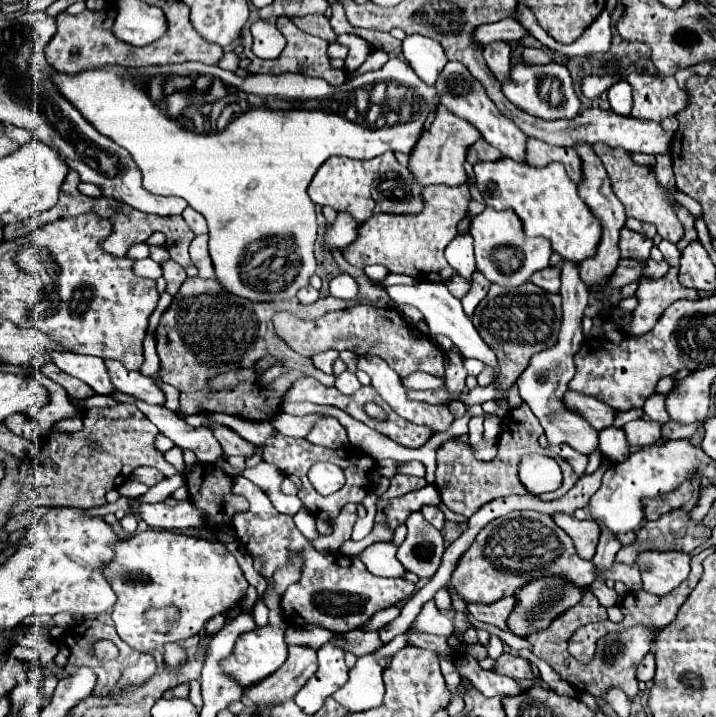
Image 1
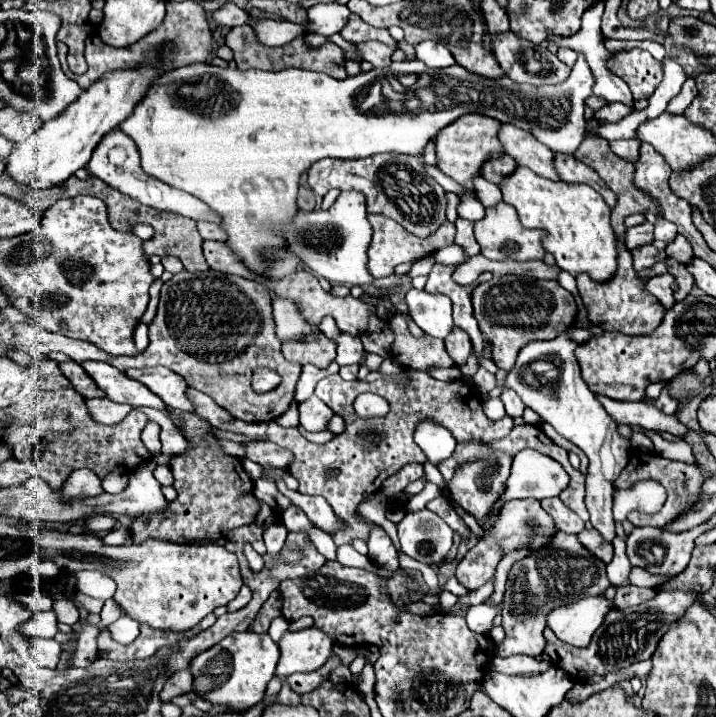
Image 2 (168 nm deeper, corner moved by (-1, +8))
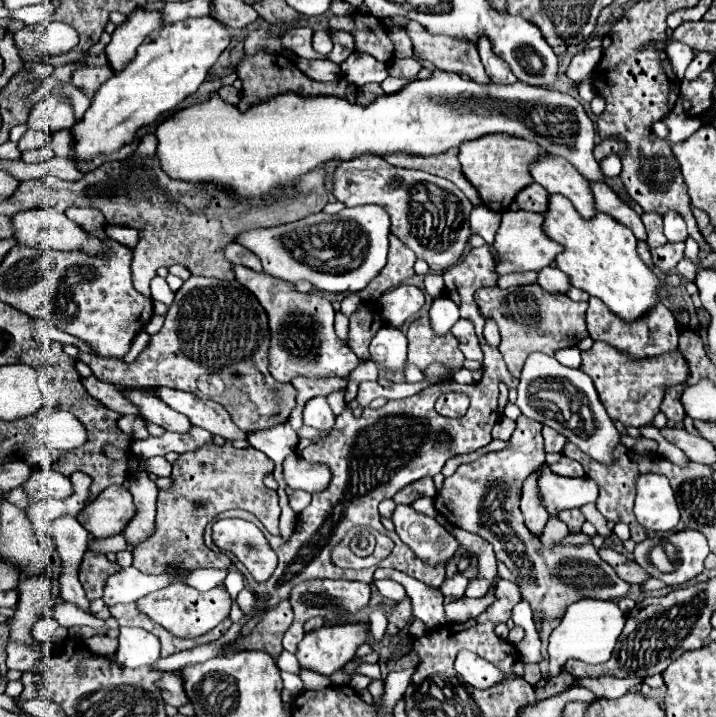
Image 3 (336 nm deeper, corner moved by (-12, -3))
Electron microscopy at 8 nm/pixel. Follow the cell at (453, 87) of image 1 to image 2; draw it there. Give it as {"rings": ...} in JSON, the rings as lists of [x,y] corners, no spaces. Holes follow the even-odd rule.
{"rings":[[[501,123],[499,141],[517,165],[525,165],[545,179],[559,179],[553,169],[553,151],[547,145],[541,145],[529,131],[519,129],[513,123]]]}

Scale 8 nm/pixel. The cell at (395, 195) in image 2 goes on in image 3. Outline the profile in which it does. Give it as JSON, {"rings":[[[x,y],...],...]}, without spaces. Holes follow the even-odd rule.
{"rings":[[[360,156],[342,162],[332,176],[334,196],[346,206],[378,204],[392,220],[392,234],[400,238],[430,270],[446,270],[454,266],[474,234],[470,228],[472,204],[460,188],[446,178],[436,178],[422,170],[406,170],[390,166],[380,156]]]}

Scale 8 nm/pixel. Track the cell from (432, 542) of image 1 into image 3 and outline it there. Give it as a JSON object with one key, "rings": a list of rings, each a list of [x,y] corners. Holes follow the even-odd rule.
{"rings":[[[398,504],[392,514],[392,522],[400,540],[428,564],[448,562],[460,546],[444,526],[430,516],[418,514],[412,506]]]}

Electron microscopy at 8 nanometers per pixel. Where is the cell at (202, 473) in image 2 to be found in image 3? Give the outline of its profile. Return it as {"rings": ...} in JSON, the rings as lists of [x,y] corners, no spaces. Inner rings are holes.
{"rings":[[[230,442],[204,444],[198,450],[184,452],[172,464],[172,486],[158,490],[156,534],[134,548],[134,566],[144,574],[162,574],[168,568],[228,568],[230,558],[204,546],[204,528],[220,512],[240,508],[254,514],[264,528],[280,536],[278,494],[264,484],[264,476],[274,472],[274,462],[260,450],[238,450]]]}

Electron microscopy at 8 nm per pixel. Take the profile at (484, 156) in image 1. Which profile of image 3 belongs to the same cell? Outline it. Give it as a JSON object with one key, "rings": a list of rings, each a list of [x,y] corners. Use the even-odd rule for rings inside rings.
{"rings":[[[530,184],[528,188],[524,188],[524,192],[520,192],[520,196],[516,196],[516,204],[522,210],[544,214],[548,210],[548,198],[550,194],[540,184]]]}

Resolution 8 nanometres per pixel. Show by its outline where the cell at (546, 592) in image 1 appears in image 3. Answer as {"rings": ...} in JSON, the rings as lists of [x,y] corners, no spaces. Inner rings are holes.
{"rings":[[[520,416],[504,450],[488,452],[470,464],[462,464],[450,478],[444,478],[442,488],[434,496],[434,506],[452,526],[474,532],[494,546],[496,558],[518,576],[522,598],[528,600],[534,610],[542,612],[544,618],[560,616],[574,600],[618,600],[626,596],[630,584],[618,578],[618,574],[598,556],[592,544],[546,548],[540,544],[538,536],[528,532],[518,508],[518,496],[526,476],[542,464],[542,424]]]}

